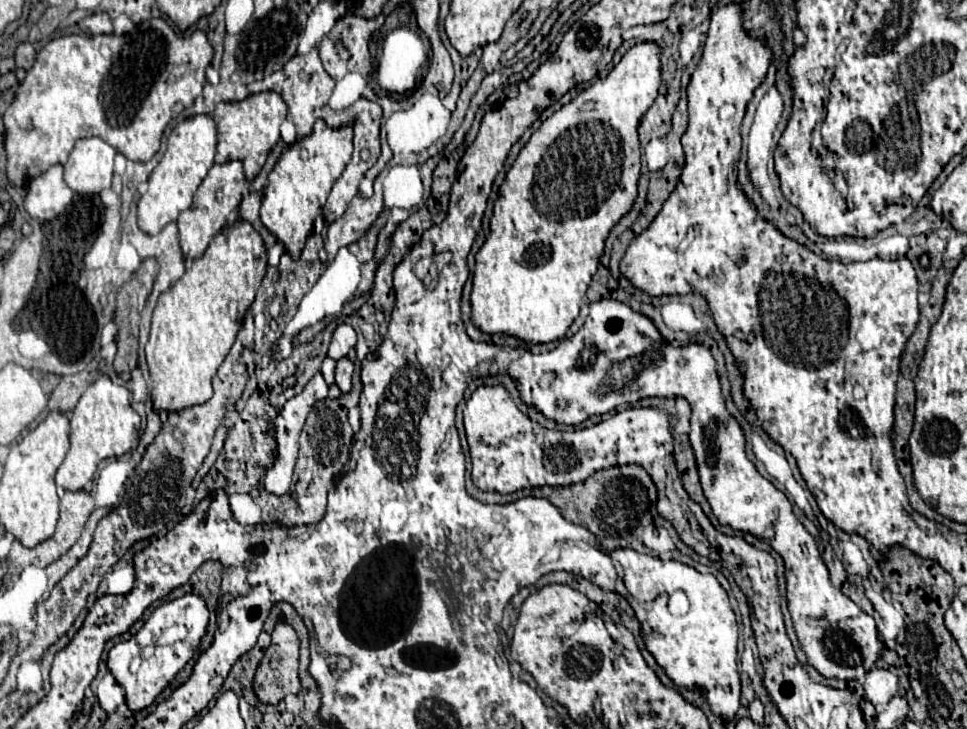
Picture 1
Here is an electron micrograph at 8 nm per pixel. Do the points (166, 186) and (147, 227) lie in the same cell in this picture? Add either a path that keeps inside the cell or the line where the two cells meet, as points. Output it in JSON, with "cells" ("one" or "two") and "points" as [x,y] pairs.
{"cells":"one","points":[[158,206]]}

